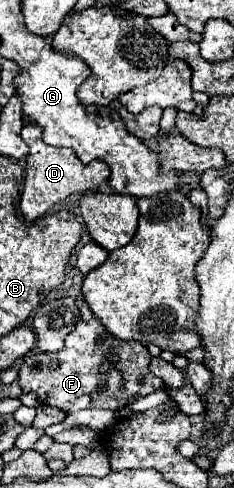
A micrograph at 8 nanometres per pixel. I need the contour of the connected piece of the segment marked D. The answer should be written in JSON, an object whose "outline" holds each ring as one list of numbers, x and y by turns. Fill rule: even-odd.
{"outline":[[28,124,22,128,22,140,28,144,30,154,26,158,26,178,24,190,20,196,20,210,28,222,44,216,56,202,64,200,70,194,96,190,102,182,110,178,110,168,104,160,92,160,90,164,82,164,74,150,56,148,42,142,42,130,36,124]]}

